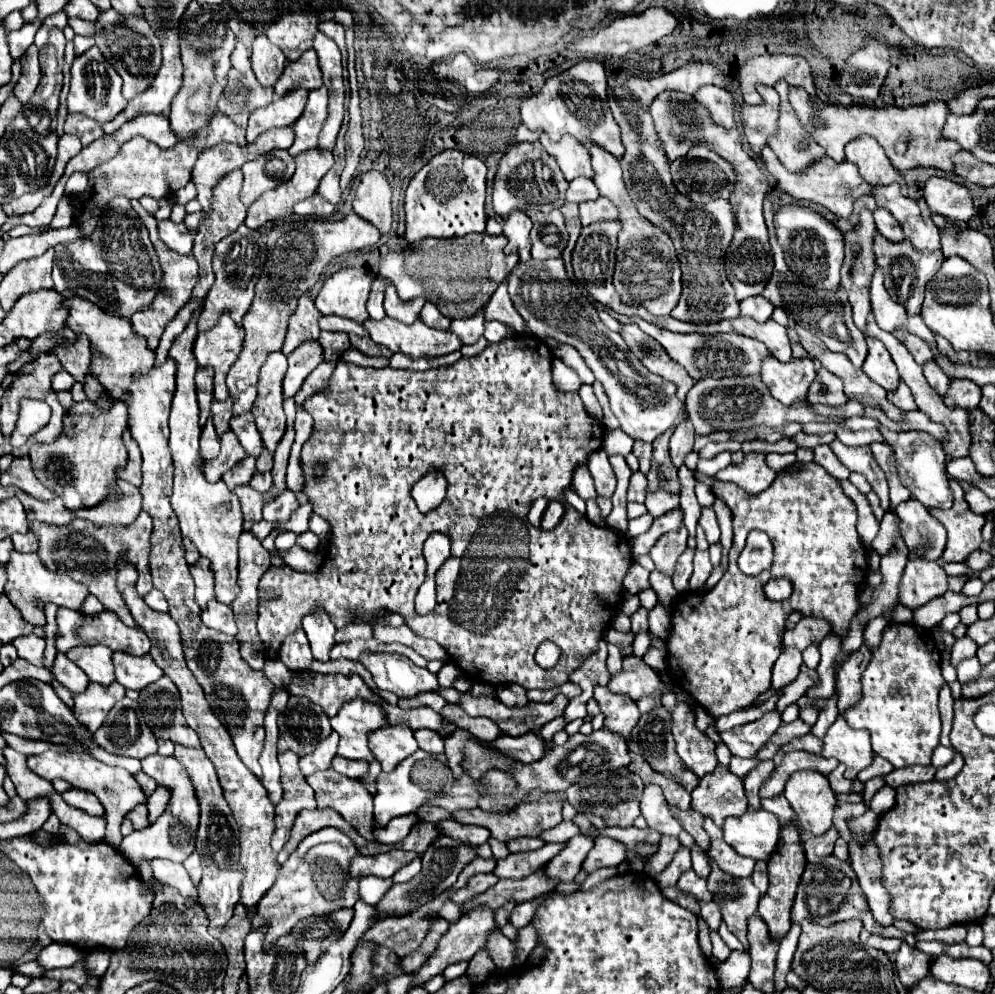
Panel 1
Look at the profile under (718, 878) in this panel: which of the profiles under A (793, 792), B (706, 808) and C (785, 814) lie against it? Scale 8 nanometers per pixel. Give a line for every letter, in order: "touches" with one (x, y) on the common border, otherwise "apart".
A: apart
B: apart
C: apart

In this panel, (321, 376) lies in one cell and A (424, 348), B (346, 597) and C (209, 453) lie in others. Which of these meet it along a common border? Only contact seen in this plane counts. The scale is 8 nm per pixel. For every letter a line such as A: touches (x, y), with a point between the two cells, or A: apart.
A: apart
B: touches (323, 387)
C: apart

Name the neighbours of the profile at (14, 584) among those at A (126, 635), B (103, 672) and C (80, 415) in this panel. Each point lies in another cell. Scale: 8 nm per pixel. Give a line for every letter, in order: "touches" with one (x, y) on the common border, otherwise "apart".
A: touches (70, 609)
B: apart
C: apart

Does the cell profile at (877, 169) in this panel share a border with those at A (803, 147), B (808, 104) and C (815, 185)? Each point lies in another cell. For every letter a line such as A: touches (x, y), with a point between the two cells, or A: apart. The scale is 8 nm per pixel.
A: apart
B: touches (878, 145)
C: touches (858, 172)

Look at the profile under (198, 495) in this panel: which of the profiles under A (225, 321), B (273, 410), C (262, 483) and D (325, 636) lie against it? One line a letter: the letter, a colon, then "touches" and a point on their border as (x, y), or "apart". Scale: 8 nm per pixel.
A: touches (194, 352)
B: apart
C: apart
D: apart

